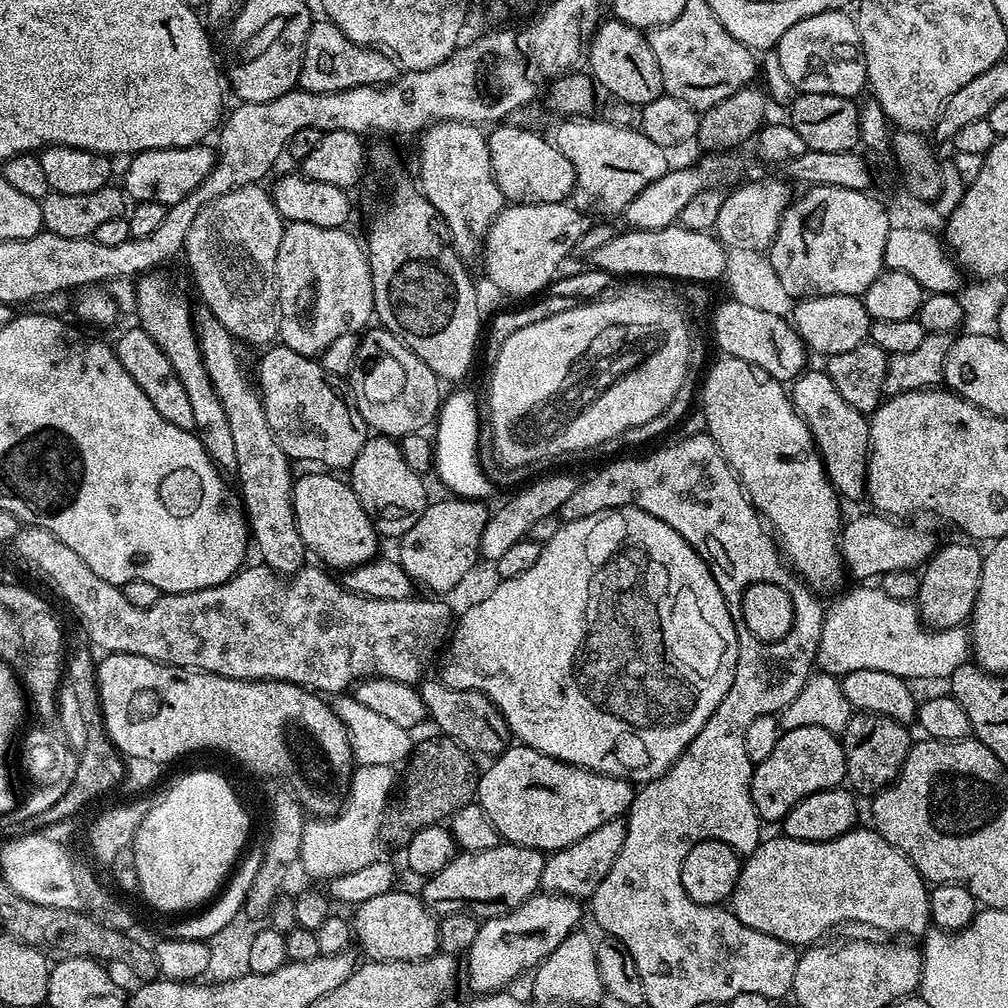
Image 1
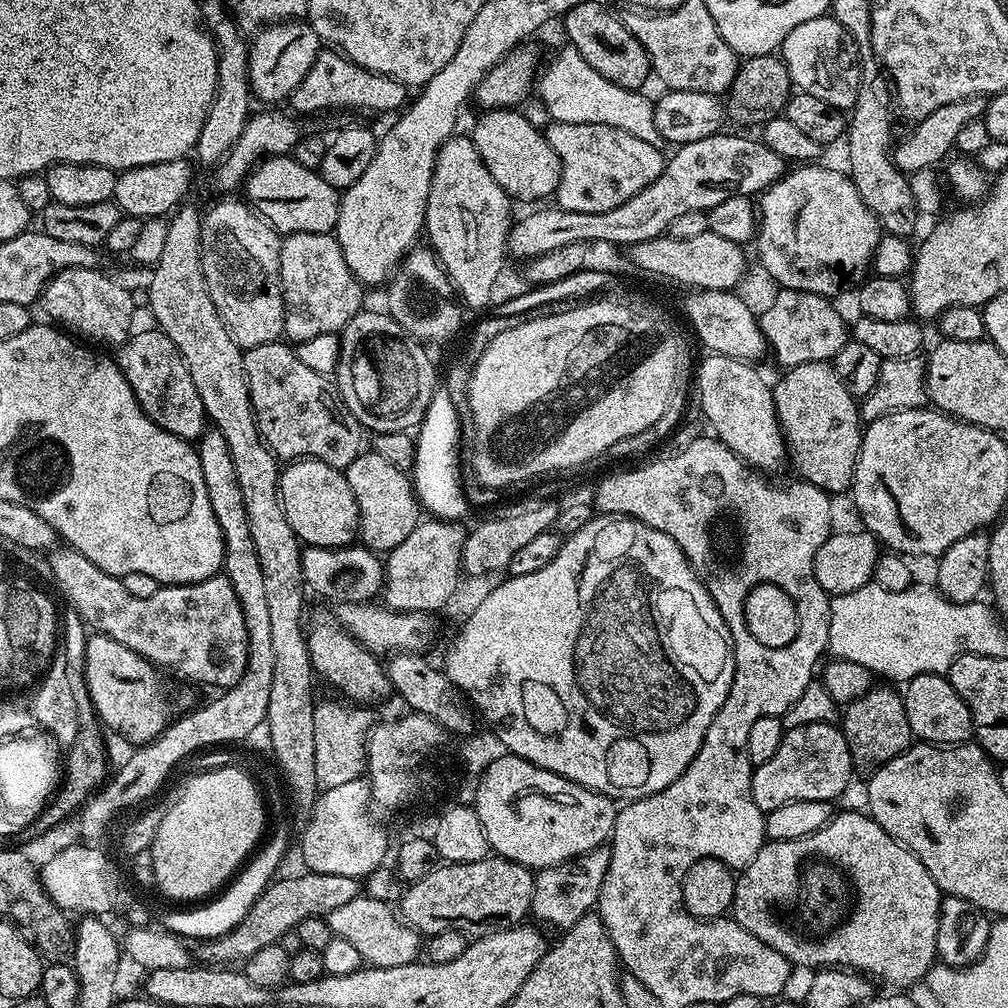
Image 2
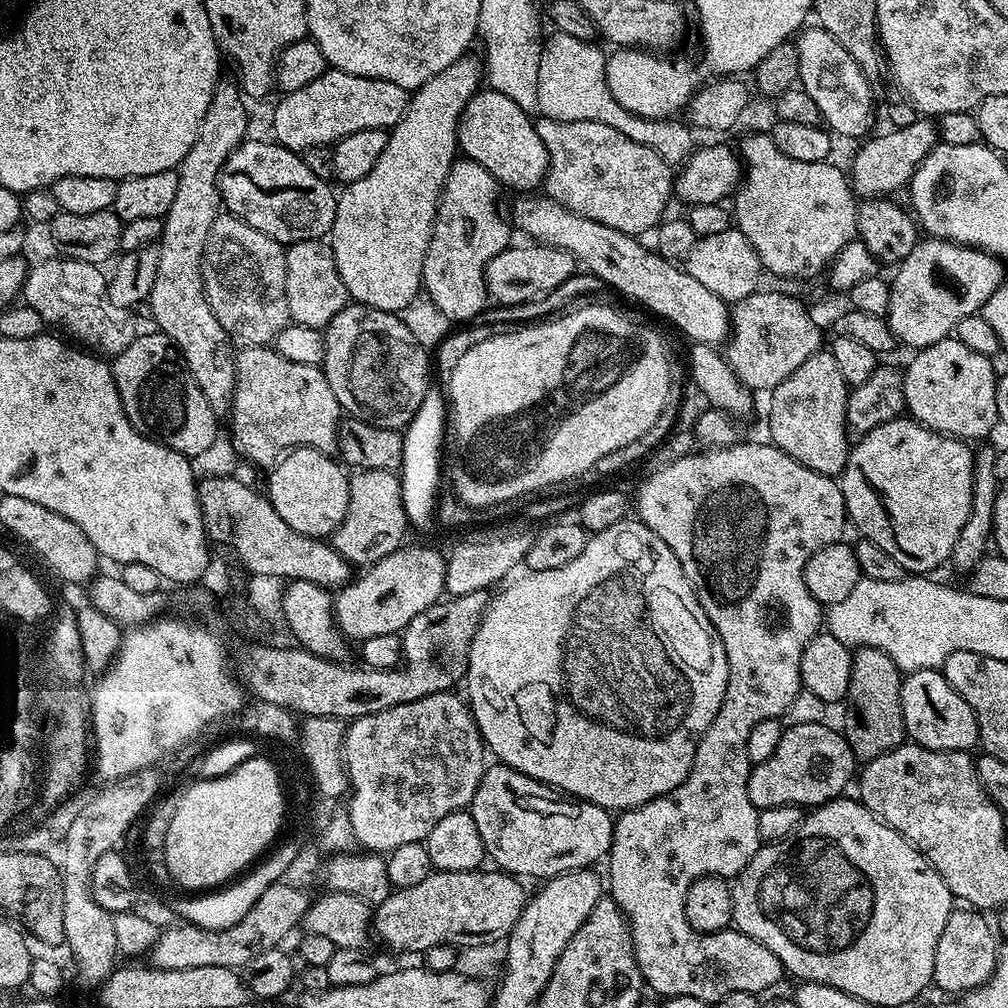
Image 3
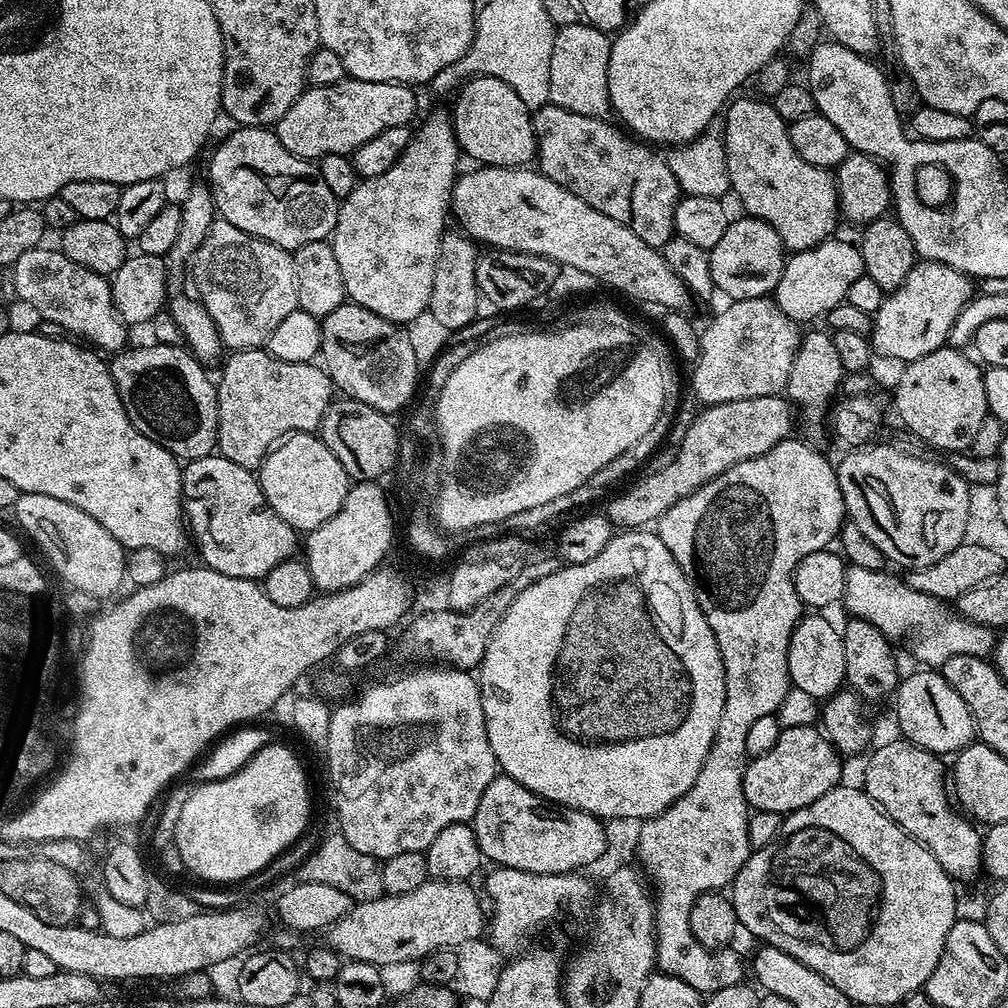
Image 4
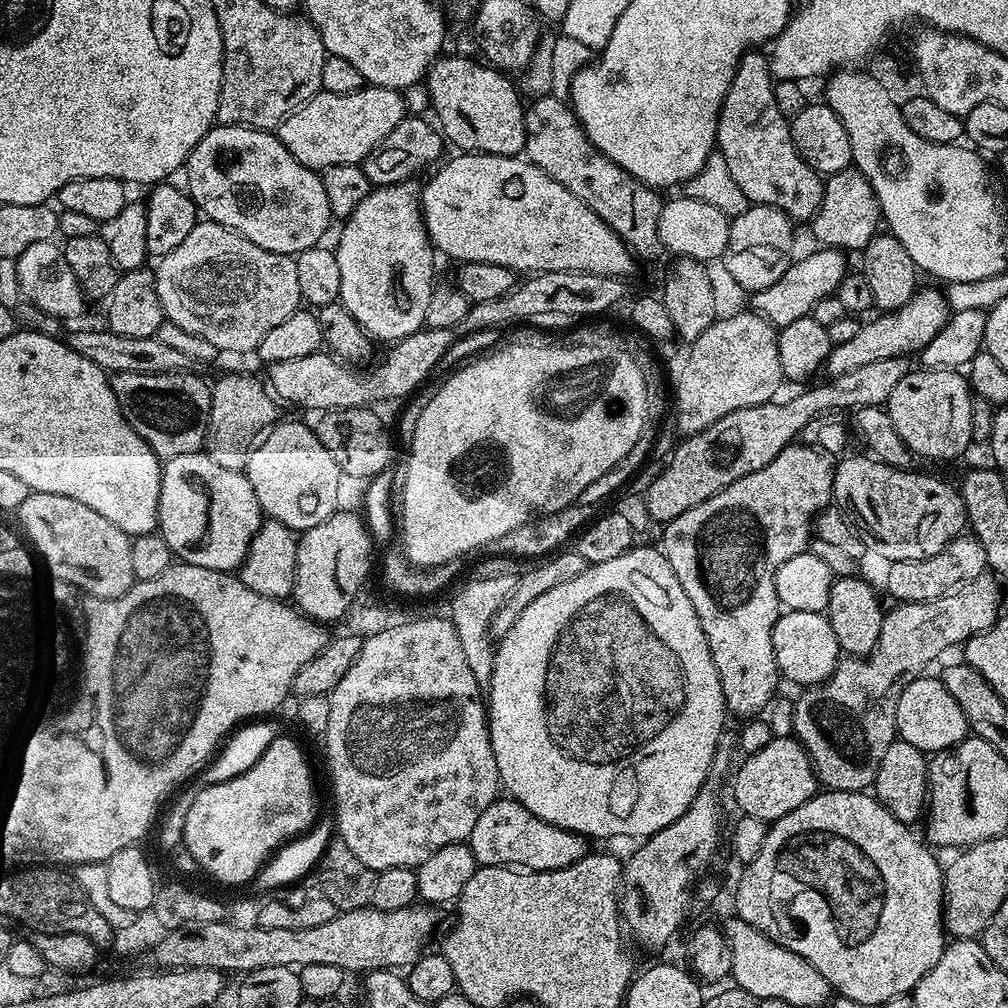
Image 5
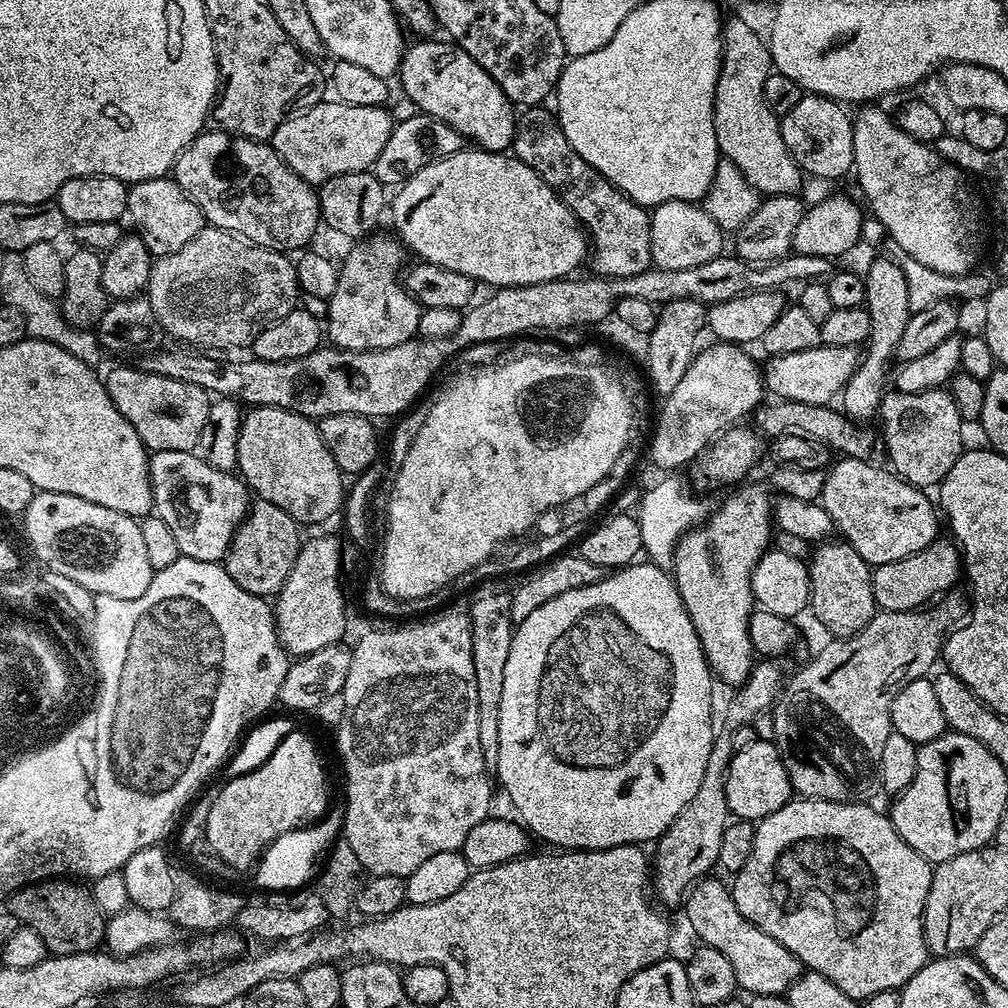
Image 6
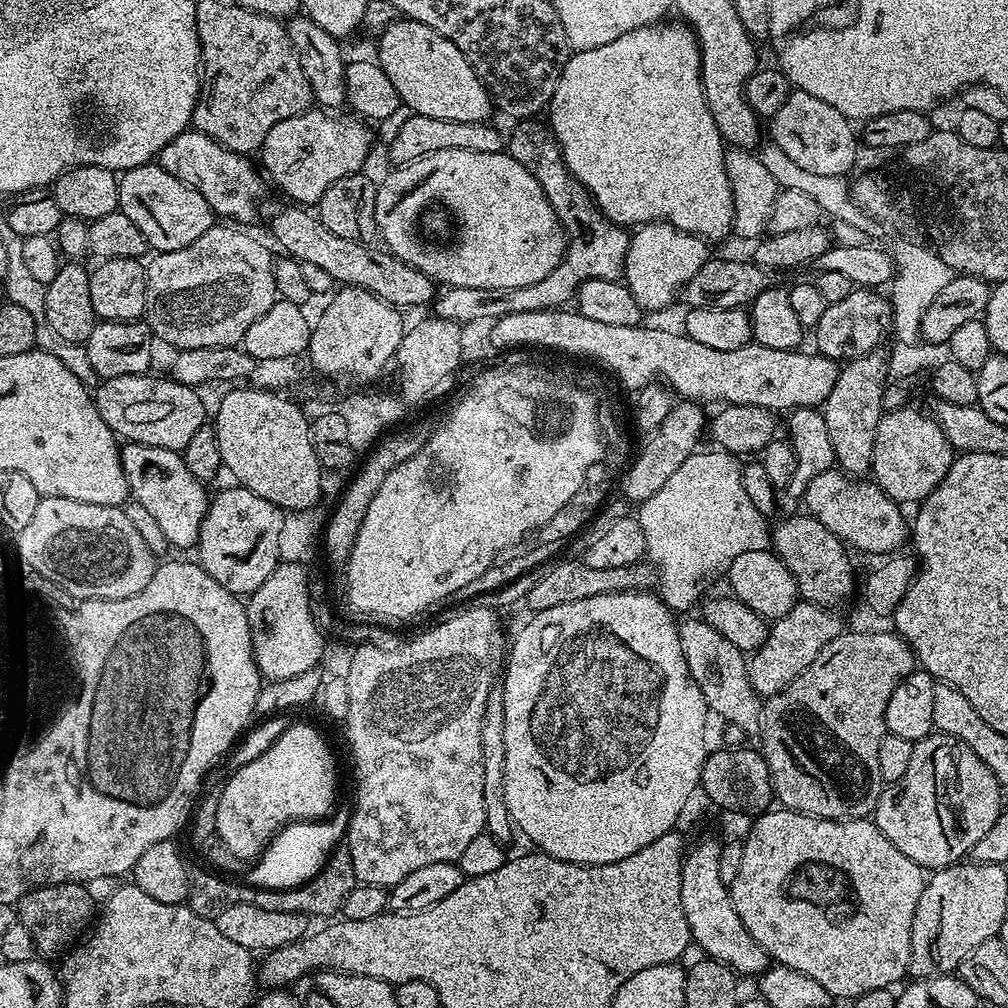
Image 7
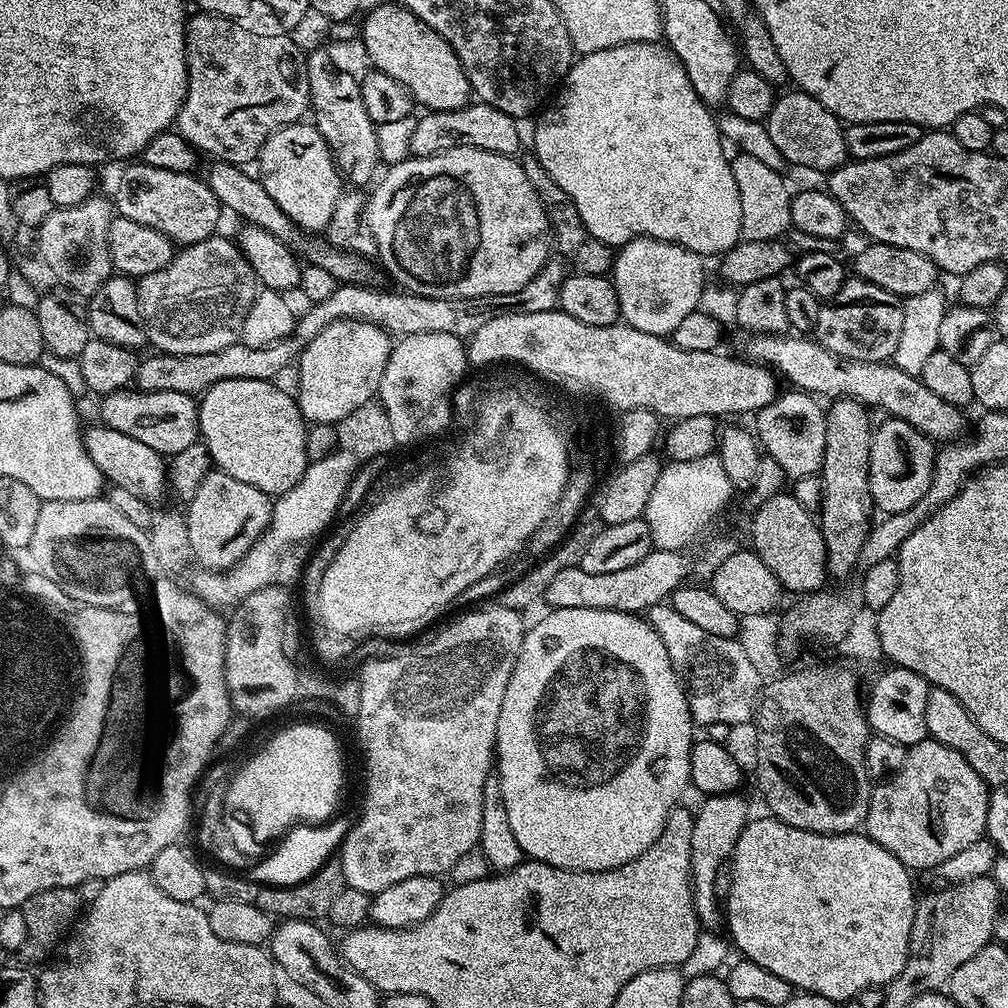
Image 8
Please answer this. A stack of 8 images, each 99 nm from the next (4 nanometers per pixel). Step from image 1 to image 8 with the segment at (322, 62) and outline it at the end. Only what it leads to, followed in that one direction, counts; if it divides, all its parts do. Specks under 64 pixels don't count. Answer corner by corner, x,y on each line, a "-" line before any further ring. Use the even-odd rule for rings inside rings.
315,123
288,124
270,134
260,151
259,164
258,178
266,194
270,194
270,198
282,206
282,214
289,216
305,233
323,233
342,194
342,177
340,169
336,167
336,160
332,157
332,147
326,138
322,138

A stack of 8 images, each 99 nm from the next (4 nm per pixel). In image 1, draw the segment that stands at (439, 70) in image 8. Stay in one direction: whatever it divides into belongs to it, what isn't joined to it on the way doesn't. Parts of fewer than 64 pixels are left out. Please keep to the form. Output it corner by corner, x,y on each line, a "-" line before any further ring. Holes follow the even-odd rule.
501,122
487,133
490,150
490,166
494,170
494,178
498,182
498,190
502,190
505,201
513,204
562,204
572,195
574,182
574,166
570,166
570,158
558,150
551,139
539,136
528,128
519,128
513,122

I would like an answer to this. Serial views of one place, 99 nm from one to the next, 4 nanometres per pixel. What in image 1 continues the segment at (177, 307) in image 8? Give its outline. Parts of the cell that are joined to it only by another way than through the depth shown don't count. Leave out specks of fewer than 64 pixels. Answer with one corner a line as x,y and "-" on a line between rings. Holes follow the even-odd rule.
251,184
230,190
230,194
222,194
220,198
214,198
214,202
202,206
202,210
198,210
198,218
194,218
194,223
190,225
190,234
186,234
182,256
188,259
192,280
204,299
203,307
211,310
214,318
218,318
218,322
222,322
222,326
226,326
226,330
237,341
268,346
279,337
276,259
278,242
282,242
285,227
286,222
274,206
271,191
260,184

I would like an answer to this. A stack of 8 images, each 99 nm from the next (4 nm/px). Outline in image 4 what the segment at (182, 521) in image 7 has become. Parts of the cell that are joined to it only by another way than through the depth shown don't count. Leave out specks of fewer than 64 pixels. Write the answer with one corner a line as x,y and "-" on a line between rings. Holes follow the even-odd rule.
213,454
189,460
182,468
184,519
194,548
218,574
260,580
298,552
298,533
266,502
257,473

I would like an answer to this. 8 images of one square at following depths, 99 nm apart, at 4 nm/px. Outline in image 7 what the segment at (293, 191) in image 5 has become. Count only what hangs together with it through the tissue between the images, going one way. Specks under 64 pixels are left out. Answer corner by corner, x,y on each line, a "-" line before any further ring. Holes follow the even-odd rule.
195,130
178,134
178,138
169,142
158,157
160,167
198,190
217,217
228,222
239,222
244,226
248,226
255,218
256,211
260,208
260,199
264,196
264,184
266,185
265,177
258,168
256,173
255,166
248,160
251,159
245,153
230,150
225,144

